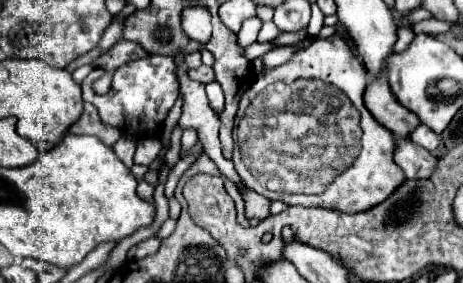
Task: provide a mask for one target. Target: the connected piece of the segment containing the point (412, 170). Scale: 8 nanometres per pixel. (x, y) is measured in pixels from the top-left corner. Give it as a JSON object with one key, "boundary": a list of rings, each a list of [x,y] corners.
{"boundary":[[[399,140],[395,150],[395,162],[401,166],[407,178],[429,178],[437,166],[437,156],[409,140]]]}

